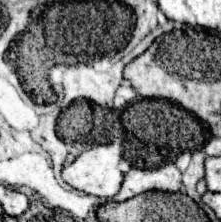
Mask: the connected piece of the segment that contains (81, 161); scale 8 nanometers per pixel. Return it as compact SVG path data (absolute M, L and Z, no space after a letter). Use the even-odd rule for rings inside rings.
M94 145L82 151L70 165L62 169L62 179L88 195L110 199L118 193L124 173L118 169L122 161L122 145Z

